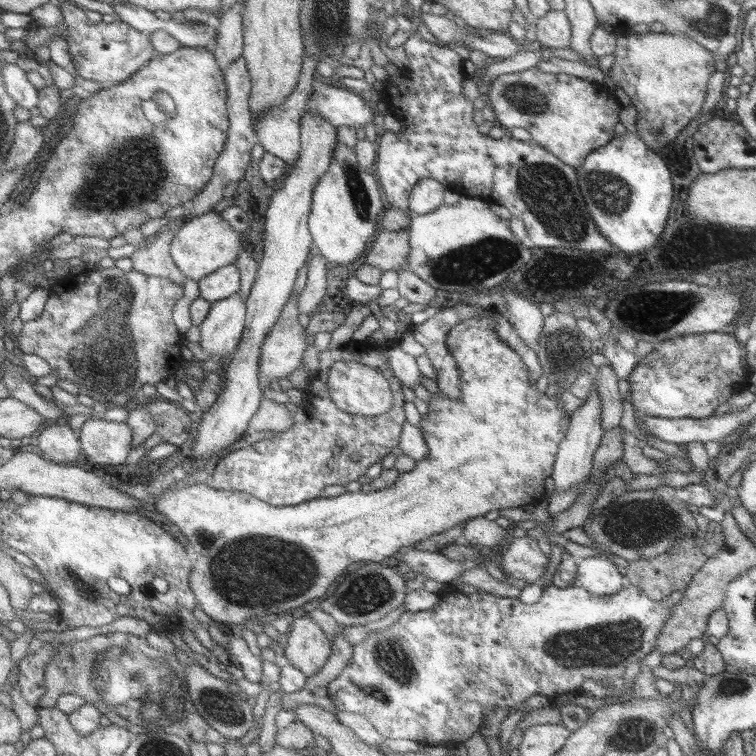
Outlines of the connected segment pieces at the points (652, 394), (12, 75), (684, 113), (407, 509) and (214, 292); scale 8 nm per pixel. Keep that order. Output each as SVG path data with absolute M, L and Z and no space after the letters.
M719 331L706 334L684 334L671 338L670 340L660 341L655 344L655 349L648 355L642 358L642 361L635 366L632 374L627 378L631 386L631 398L633 408L637 411L636 418L643 418L643 416L653 416L654 418L693 418L693 419L704 419L711 417L714 411L720 404L725 403L729 400L729 397L734 395L736 392L743 390L748 387L750 377L752 376L752 370L748 369L746 362L746 351L742 349L740 343L736 341L732 331Z
M8 64L4 67L4 82L8 92L20 107L32 108L38 107L40 103L40 89L36 88L30 82L30 76L24 68L18 64Z
M634 29L619 33L612 73L614 86L620 87L637 110L637 134L650 150L656 151L674 142L680 131L701 112L710 77L716 70L715 56L692 38L660 32L637 33Z
M476 305L476 308L480 309L481 312L477 314L474 318L468 318L464 322L461 322L460 324L454 326L454 328L450 329L450 332L447 334L447 347L450 351L450 354L455 358L455 361L457 362L457 367L459 368L459 377L461 378L461 394L460 399L458 398L448 398L445 395L439 394L432 394L432 398L430 402L427 402L429 404L429 413L421 420L421 428L422 434L424 435L424 440L426 440L426 444L428 445L429 454L427 455L427 458L424 458L420 461L417 461L416 466L414 467L414 470L411 470L410 472L404 472L401 473L401 475L398 477L398 480L392 484L392 486L387 487L383 490L374 490L374 492L368 492L364 493L361 491L358 491L356 493L347 492L340 494L340 496L336 496L335 498L322 498L319 497L318 499L310 500L309 502L302 502L302 504L297 506L273 506L270 503L262 502L261 499L253 498L251 494L248 493L242 493L241 491L226 491L226 490L217 490L216 488L213 488L212 486L209 486L207 482L201 483L201 482L194 482L190 486L187 486L185 488L178 488L177 481L174 481L174 483L171 484L171 486L164 492L163 496L156 498L156 508L160 514L166 516L170 522L172 522L174 525L176 525L178 528L180 528L180 532L188 538L190 545L190 553L194 557L195 565L193 566L193 576L190 580L191 585L193 586L194 592L197 594L197 599L199 600L199 606L204 610L205 613L207 613L213 620L218 621L222 624L229 623L230 625L234 627L239 627L240 625L244 625L246 620L255 619L257 616L266 616L266 614L284 614L284 612L288 612L288 615L290 614L290 611L292 608L298 608L298 606L304 606L306 602L312 602L312 600L318 600L318 598L322 598L324 594L326 594L326 590L334 584L334 581L336 581L336 578L339 576L344 576L346 572L348 571L348 566L350 564L358 564L358 562L366 562L366 563L385 563L386 560L388 560L389 557L396 557L401 550L403 550L406 547L413 547L416 544L424 541L425 539L428 539L430 536L433 536L434 534L439 534L442 532L445 532L446 530L449 530L450 528L453 528L454 526L457 526L458 524L468 522L476 517L484 517L488 512L492 511L500 511L503 509L508 508L520 508L523 505L526 504L532 504L537 503L541 499L543 499L543 494L545 493L545 484L544 480L548 478L550 475L550 471L552 470L552 466L555 461L555 456L559 447L559 442L563 440L565 437L566 431L568 430L569 425L569 416L571 415L571 412L566 412L561 403L559 403L559 395L555 395L555 391L553 394L553 397L548 397L547 393L541 393L538 392L536 389L536 386L529 382L529 371L526 370L526 367L523 365L522 359L520 358L520 355L517 352L514 352L509 346L506 346L505 342L502 342L501 338L498 338L497 331L493 329L493 316L498 315L496 313L496 310L492 311L486 311L483 308L480 308L480 306Z
M233 263L218 269L209 277L202 279L201 297L213 303L222 301L239 292L241 285L239 268Z

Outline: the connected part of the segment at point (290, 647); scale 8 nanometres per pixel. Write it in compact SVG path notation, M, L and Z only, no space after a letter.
M310 617L293 619L290 637L284 646L284 663L298 667L307 677L315 675L332 654L333 642Z

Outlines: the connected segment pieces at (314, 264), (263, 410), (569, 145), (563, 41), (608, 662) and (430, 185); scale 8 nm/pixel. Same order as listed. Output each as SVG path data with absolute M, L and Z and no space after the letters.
M315 247L311 249L313 255L308 265L307 281L299 296L297 308L301 313L314 312L326 294L326 273L330 266L317 250Z
M271 399L262 400L260 410L254 414L248 424L248 432L275 432L280 433L295 425L292 412L288 408Z
M537 66L530 68L529 70L524 70L523 72L502 74L499 78L496 78L488 84L486 89L484 89L484 96L489 98L487 103L492 107L492 110L496 115L496 122L503 125L507 130L513 128L524 128L524 130L528 130L531 134L532 142L544 148L544 150L549 151L556 159L574 169L578 169L578 167L582 166L582 163L586 161L586 157L588 157L592 151L597 150L602 146L606 146L606 144L610 143L611 139L615 137L614 126L618 124L619 112L622 110L620 102L616 96L613 95L613 87L609 86L607 83L601 85L594 84L574 76L569 76L568 74L546 74L546 72L539 70Z
M551 11L536 22L536 47L568 49L571 47L571 25L563 11Z
M550 585L544 589L538 602L525 604L519 598L504 598L498 595L488 594L487 592L477 592L465 595L462 592L448 592L442 594L437 606L430 610L420 612L402 613L399 620L394 625L382 631L370 634L363 642L352 646L351 661L348 666L342 668L338 678L330 682L328 692L330 700L334 706L342 712L356 712L365 716L375 727L377 732L392 740L417 740L423 744L438 745L442 742L459 742L456 747L465 745L474 733L479 732L482 726L483 716L488 711L494 709L509 709L525 702L534 694L541 694L546 697L555 697L566 692L579 692L584 680L591 678L604 688L614 690L614 686L609 683L611 678L623 678L625 668L648 656L654 651L654 643L666 623L671 610L682 600L683 591L669 594L662 600L651 599L644 594L638 587L623 586L616 594L608 596L595 596L586 589L580 587L558 588Z
M432 178L419 180L409 194L409 210L425 214L441 207L445 186Z

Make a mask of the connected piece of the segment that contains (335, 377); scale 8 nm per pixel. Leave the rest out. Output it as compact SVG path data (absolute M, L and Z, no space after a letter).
M338 361L330 367L327 378L331 401L342 412L362 417L375 417L393 407L393 392L388 379L379 370L360 361Z

